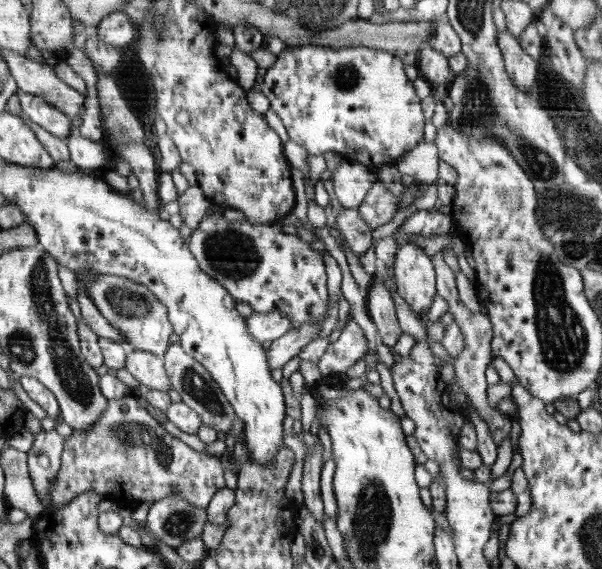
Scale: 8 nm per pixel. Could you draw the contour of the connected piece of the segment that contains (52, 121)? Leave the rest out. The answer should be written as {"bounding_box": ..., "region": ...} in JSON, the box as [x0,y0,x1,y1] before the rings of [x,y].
{"bounding_box":[19,91,72,140],"region":[[[20,91],[19,102],[24,115],[34,123],[38,123],[40,127],[44,127],[48,133],[64,140],[70,136],[72,119],[64,115],[58,107],[54,107],[52,103],[46,103],[42,98]]]}

